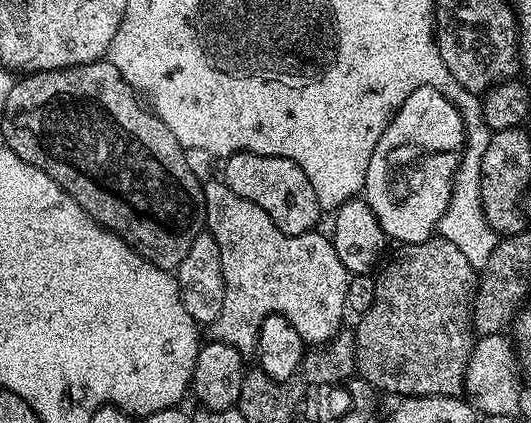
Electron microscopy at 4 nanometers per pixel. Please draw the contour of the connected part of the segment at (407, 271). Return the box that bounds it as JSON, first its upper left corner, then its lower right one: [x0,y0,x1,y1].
[353,235,477,398]

